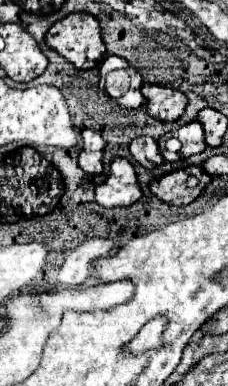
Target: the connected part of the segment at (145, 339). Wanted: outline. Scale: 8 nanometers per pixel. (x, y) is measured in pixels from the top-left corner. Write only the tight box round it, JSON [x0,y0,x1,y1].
[128,317,164,353]

